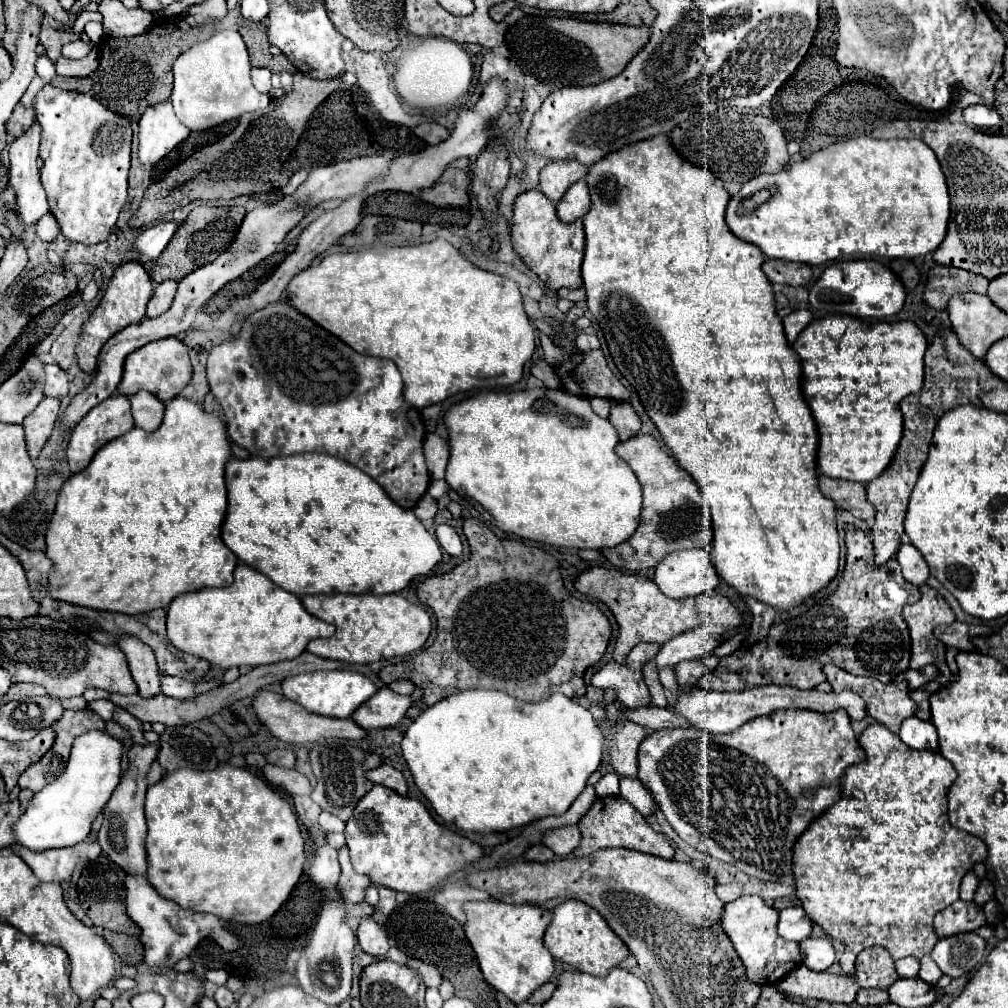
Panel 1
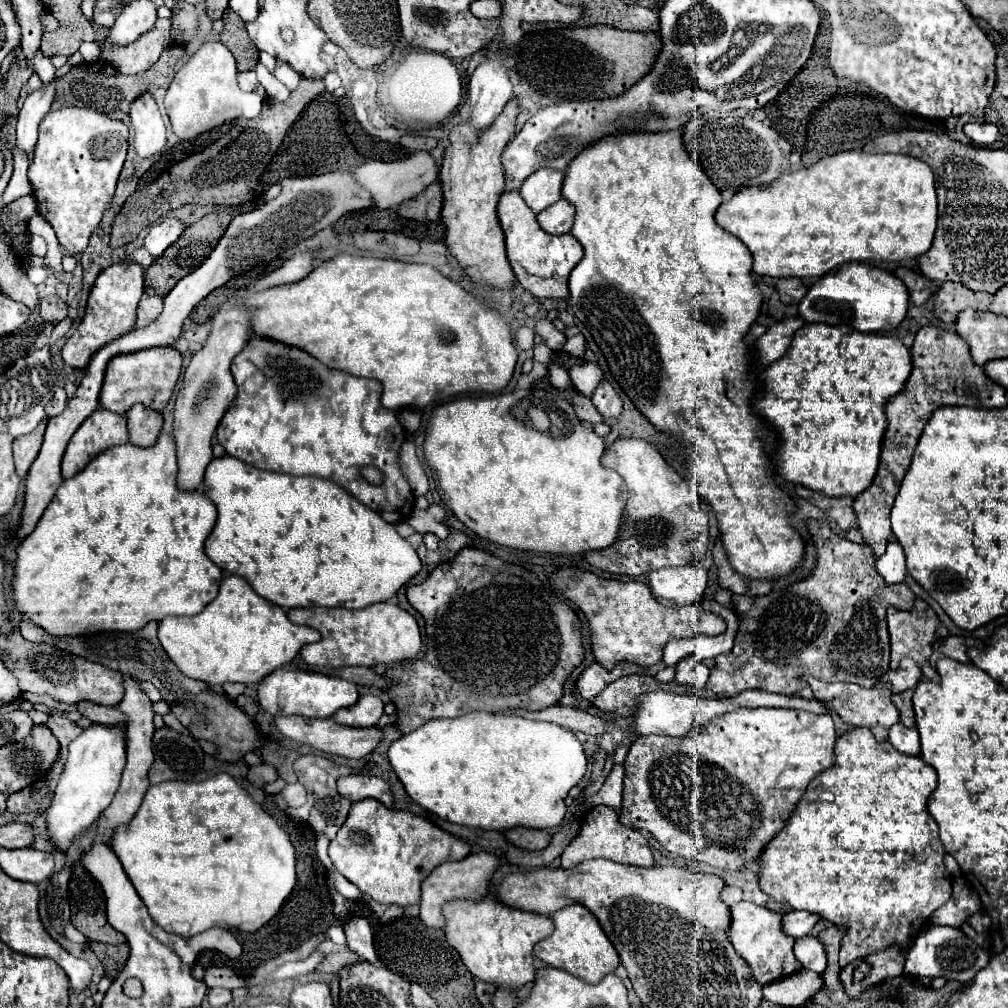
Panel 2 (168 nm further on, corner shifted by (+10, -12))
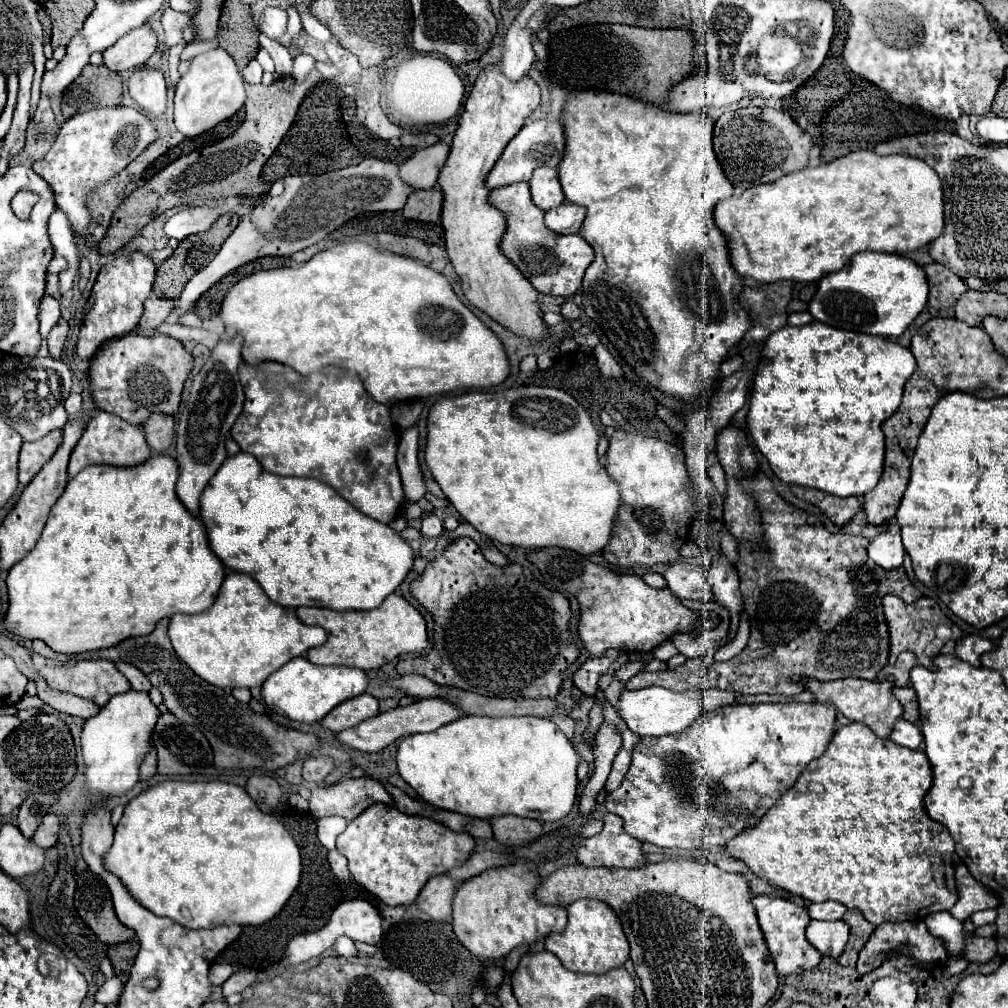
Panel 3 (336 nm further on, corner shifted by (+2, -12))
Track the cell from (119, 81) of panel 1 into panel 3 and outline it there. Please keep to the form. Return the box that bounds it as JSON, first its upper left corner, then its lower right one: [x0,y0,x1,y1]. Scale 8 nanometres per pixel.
[61,64,123,118]

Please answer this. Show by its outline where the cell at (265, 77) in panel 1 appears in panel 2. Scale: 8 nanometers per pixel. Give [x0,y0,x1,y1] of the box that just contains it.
[237,70,259,92]

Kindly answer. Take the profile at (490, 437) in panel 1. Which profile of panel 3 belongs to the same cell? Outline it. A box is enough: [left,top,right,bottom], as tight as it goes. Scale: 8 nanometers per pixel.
[425,386,619,556]

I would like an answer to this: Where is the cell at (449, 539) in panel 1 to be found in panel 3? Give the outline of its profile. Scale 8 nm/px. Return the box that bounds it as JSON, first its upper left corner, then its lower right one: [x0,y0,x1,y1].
[421,514,443,536]

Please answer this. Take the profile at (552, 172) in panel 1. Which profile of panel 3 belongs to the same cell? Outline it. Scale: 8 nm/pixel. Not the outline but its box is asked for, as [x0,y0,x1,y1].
[529,166,565,212]

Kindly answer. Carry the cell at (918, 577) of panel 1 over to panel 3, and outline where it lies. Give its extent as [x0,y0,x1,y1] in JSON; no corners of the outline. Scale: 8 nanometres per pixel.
[867,528,905,568]

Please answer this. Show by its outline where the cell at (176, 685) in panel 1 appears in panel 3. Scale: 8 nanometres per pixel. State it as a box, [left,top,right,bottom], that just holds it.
[115,662,151,690]

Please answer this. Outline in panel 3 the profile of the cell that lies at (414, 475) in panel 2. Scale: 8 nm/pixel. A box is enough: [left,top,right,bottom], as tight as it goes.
[397,426,427,504]

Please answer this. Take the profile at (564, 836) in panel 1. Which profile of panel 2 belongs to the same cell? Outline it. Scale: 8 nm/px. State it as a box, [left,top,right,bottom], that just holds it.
[505,828,551,850]

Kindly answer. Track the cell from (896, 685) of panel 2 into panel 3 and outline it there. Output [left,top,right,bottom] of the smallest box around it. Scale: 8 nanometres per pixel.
[893,652,917,686]

